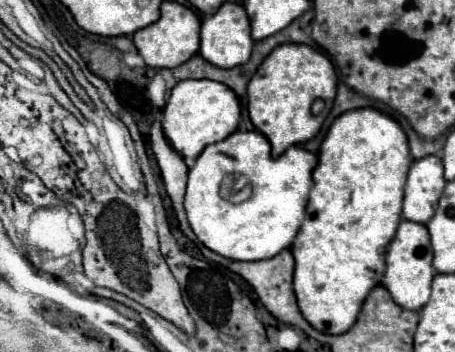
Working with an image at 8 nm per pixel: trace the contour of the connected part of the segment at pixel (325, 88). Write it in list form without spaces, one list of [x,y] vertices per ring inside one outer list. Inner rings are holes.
[[[280,44],[268,54],[248,84],[248,112],[256,130],[268,138],[272,156],[280,156],[290,146],[304,144],[318,134],[332,110],[336,82],[338,78],[332,62],[306,44]],[[318,98],[326,102],[326,108],[322,114],[312,116],[310,106]]]

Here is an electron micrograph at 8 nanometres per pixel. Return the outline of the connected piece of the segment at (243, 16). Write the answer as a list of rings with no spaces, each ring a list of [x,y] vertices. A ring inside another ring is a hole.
[[[224,2],[216,14],[202,20],[198,53],[206,62],[218,68],[234,68],[234,66],[246,64],[250,58],[252,46],[254,42],[248,32],[248,14],[238,2]]]

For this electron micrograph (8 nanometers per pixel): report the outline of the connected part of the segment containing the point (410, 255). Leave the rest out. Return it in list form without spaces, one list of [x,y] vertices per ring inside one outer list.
[[[402,220],[386,254],[386,274],[382,286],[388,288],[390,296],[402,308],[420,310],[430,298],[430,284],[434,274],[436,270],[432,268],[432,248],[430,248],[428,228],[424,224]]]

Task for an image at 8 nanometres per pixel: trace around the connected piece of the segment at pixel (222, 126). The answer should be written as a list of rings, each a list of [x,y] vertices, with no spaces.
[[[182,80],[172,88],[172,94],[164,106],[164,136],[182,158],[200,156],[208,144],[216,144],[228,138],[240,122],[241,106],[239,98],[224,84],[214,80]]]

